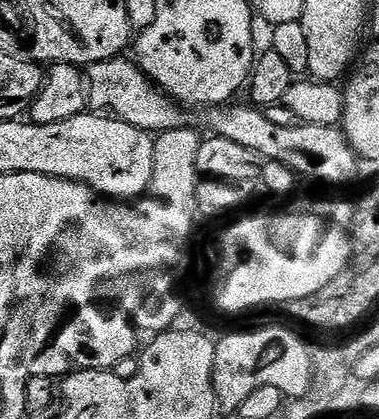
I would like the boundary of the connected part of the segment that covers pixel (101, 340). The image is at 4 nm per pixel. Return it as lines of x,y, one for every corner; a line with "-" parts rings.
90,304
76,307
62,321
56,335
55,344
67,352
72,361
81,368
87,370
112,371
113,366
125,356
136,355
138,327
124,309
108,310
105,306

